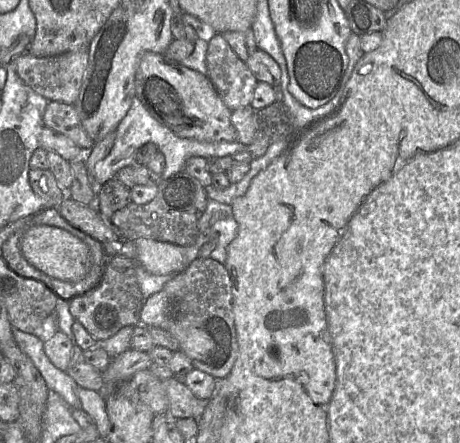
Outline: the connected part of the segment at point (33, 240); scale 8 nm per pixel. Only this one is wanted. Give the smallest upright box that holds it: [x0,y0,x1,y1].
[20,225,91,281]

